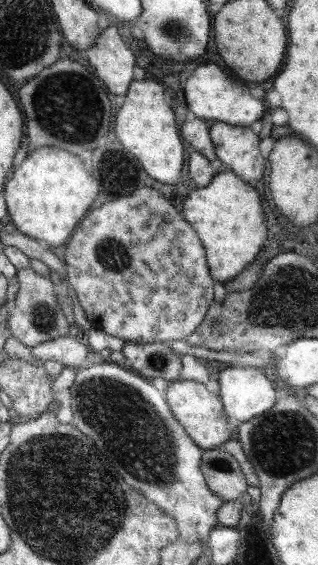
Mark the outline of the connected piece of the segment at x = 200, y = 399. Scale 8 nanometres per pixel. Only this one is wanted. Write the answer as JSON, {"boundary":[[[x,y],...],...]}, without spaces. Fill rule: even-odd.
{"boundary":[[[175,380],[168,384],[164,392],[168,397],[167,404],[170,405],[171,412],[201,450],[216,449],[218,445],[222,446],[222,443],[230,439],[230,431],[224,415],[225,409],[222,409],[223,402],[210,395],[204,389],[204,385],[190,380]]]}

